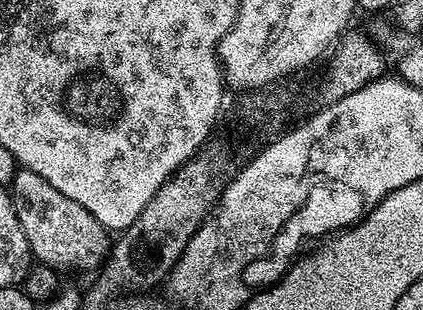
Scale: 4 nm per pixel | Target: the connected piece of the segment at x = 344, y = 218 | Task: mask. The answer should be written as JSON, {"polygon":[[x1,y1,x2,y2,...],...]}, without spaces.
{"polygon":[[333,180,320,181,308,194,306,203,283,225,266,254,256,257,243,268,240,278,250,291,275,285,288,273,299,256,302,243,312,237,326,237,355,225,366,212,362,195,354,187]]}

